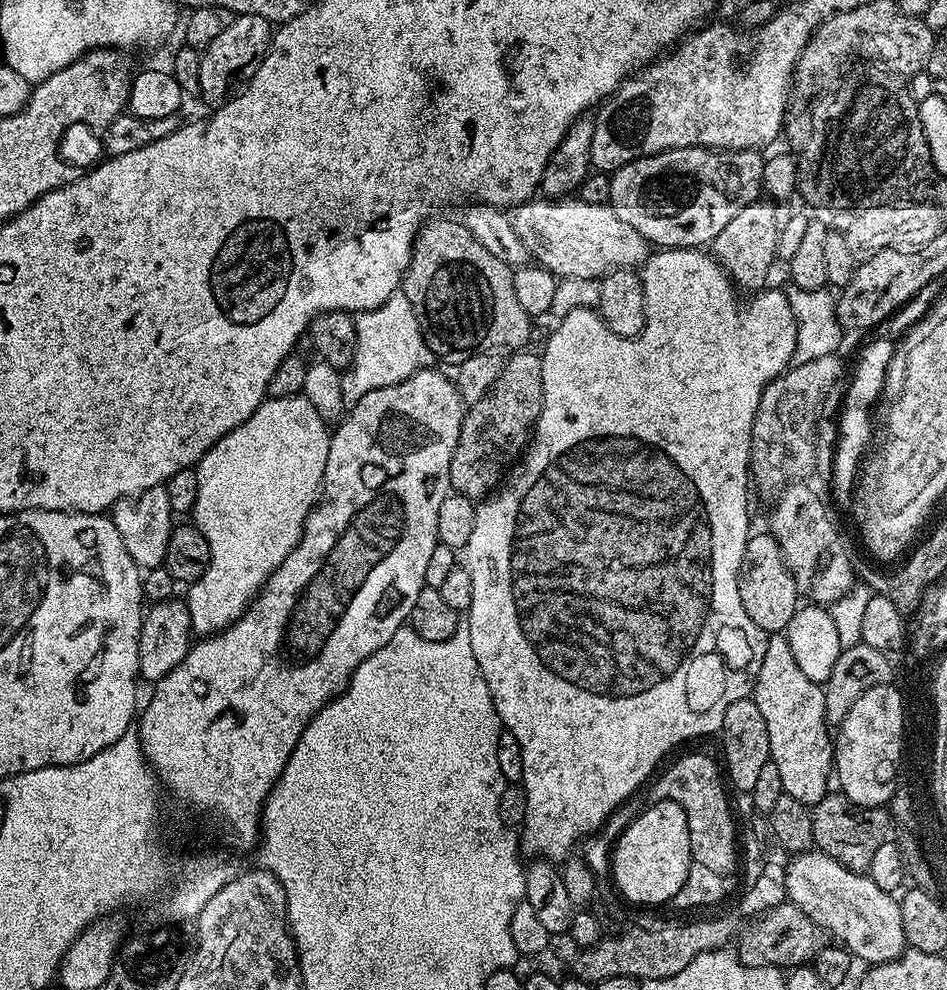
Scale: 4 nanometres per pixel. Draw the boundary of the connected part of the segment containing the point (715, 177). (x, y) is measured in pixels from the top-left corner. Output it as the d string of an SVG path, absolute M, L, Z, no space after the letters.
M675 148L643 156L611 173L610 206L622 222L630 222L630 226L634 226L645 240L654 244L656 240L657 249L708 246L715 236L722 234L738 210L761 199L764 162L765 157L754 148L743 148L737 152L715 148Z

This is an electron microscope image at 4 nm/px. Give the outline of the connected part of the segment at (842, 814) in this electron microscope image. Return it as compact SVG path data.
M839 790L829 791L827 796L823 796L811 809L811 814L815 847L851 872L861 874L867 873L878 846L889 839L888 827L890 830L894 824L887 807L858 806Z

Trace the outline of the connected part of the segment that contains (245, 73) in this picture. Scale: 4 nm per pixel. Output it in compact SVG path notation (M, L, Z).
M258 14L233 16L224 33L218 34L218 38L214 38L214 42L210 42L210 46L203 48L200 53L202 71L198 81L199 99L204 99L211 106L219 106L232 99L258 70L272 44L273 31L272 23L266 18L258 18Z

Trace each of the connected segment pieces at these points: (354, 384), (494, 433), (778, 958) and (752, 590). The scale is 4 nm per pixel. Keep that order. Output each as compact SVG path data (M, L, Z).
M397 290L382 306L359 313L356 321L356 355L352 365L342 375L342 394L345 398L359 398L382 386L401 384L421 368L433 363L434 357L426 346L414 306Z
M513 351L504 361L504 369L496 385L477 404L471 405L465 411L464 420L460 424L458 442L454 446L454 458L450 458L451 491L457 496L465 496L473 502L479 502L485 496L491 496L501 481L505 479L504 471L515 462L516 455L518 455L518 460L529 443L530 433L533 431L542 410L544 391L542 390L542 362L540 356L528 351Z
M783 902L769 912L757 915L753 924L748 924L740 932L735 947L740 961L752 968L779 968L791 970L808 966L815 961L816 955L829 947L830 933L814 918L810 918L796 904Z
M767 531L749 535L744 557L738 562L738 594L742 598L744 612L750 614L750 622L769 634L780 634L798 615L798 593L795 580L784 564L782 550Z

